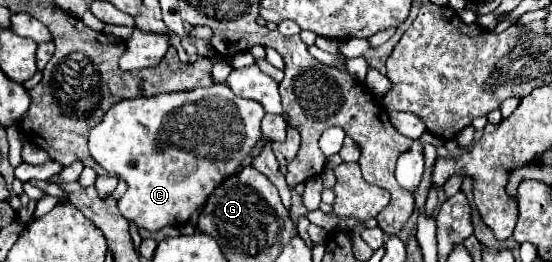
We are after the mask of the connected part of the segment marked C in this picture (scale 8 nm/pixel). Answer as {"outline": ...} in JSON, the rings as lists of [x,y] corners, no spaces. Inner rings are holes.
{"outline":[[[216,83],[204,89],[190,89],[180,93],[160,93],[154,97],[126,99],[112,105],[104,119],[92,127],[88,145],[92,157],[108,171],[116,173],[128,183],[128,191],[118,201],[120,213],[138,227],[158,231],[166,225],[186,225],[192,215],[204,207],[208,195],[230,175],[242,169],[258,145],[262,131],[260,121],[264,117],[262,105],[252,99],[236,97],[228,85]]]}

